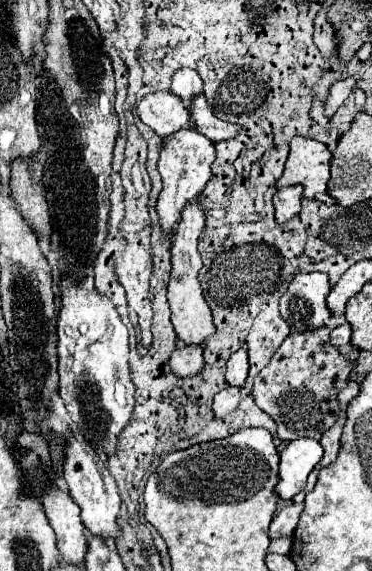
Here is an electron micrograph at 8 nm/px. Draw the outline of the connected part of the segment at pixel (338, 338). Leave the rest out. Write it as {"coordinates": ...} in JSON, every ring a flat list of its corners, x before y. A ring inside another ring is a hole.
{"coordinates":[[343,323,331,331,331,343,335,347,349,343,349,339,351,339,351,325,349,323]]}

